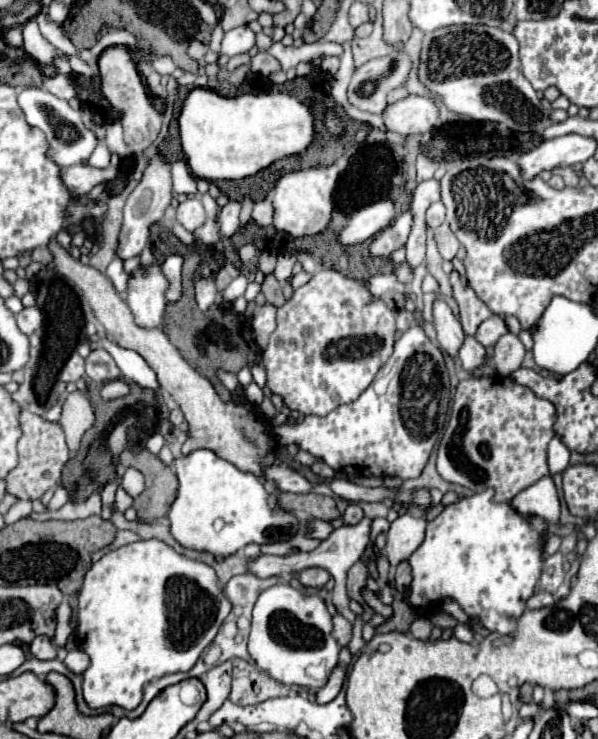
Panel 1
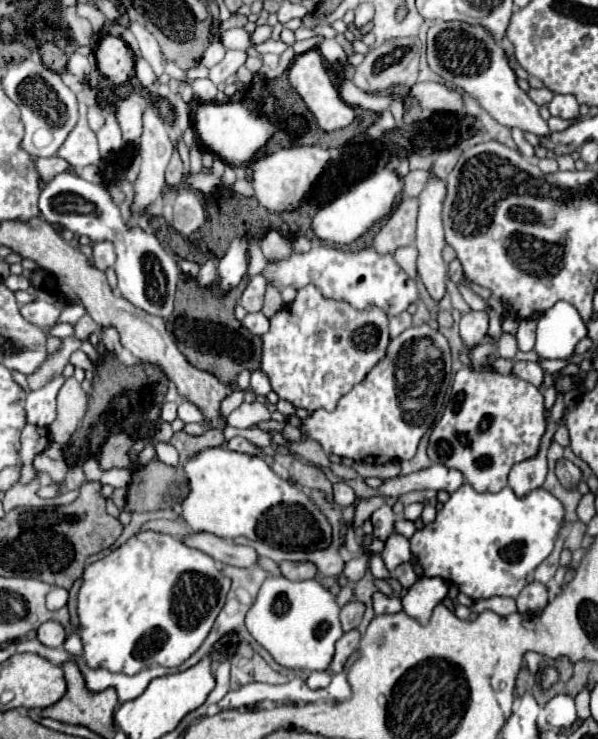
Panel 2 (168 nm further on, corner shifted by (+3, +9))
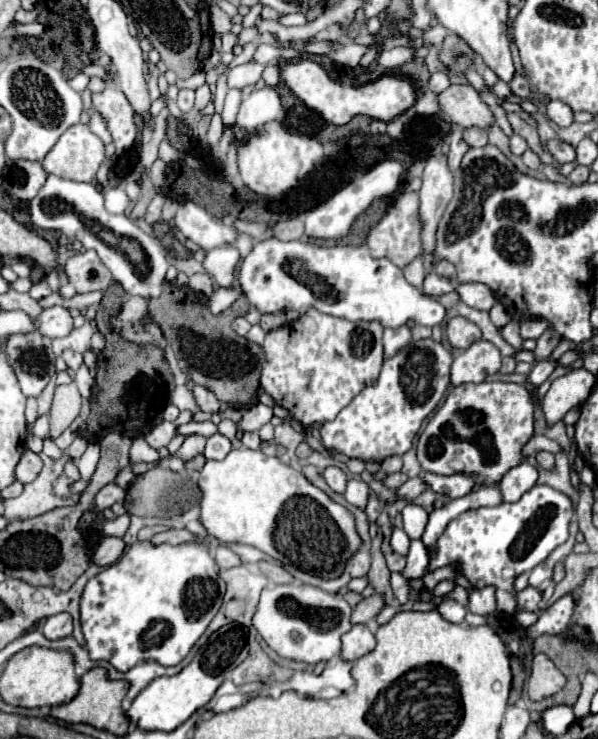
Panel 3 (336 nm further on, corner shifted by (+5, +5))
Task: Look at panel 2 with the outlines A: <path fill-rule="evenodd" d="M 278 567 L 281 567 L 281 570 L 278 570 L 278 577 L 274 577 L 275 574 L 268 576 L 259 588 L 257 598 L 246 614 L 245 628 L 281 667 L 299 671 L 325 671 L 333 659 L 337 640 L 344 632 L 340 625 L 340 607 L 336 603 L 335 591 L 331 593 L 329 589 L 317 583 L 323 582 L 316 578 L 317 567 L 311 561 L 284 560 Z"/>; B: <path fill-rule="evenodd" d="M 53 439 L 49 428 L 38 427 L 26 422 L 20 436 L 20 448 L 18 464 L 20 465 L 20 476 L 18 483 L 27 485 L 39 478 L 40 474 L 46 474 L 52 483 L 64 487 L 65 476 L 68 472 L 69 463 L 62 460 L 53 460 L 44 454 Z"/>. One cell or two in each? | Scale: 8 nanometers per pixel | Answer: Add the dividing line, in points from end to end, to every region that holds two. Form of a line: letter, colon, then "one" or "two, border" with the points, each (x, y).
A: two, border (279, 573), (281, 572), (292, 580), (315, 578)
B: two, border (43, 453), (33, 461), (33, 466), (39, 474)

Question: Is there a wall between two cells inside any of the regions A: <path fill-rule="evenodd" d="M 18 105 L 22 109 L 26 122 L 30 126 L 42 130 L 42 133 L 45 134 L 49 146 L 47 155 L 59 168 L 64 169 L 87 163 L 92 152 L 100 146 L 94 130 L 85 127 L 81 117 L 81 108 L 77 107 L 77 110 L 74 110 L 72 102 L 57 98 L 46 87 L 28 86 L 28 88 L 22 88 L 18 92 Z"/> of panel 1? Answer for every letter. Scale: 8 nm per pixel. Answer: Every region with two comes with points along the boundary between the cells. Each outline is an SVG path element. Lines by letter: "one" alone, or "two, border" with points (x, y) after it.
A: one

